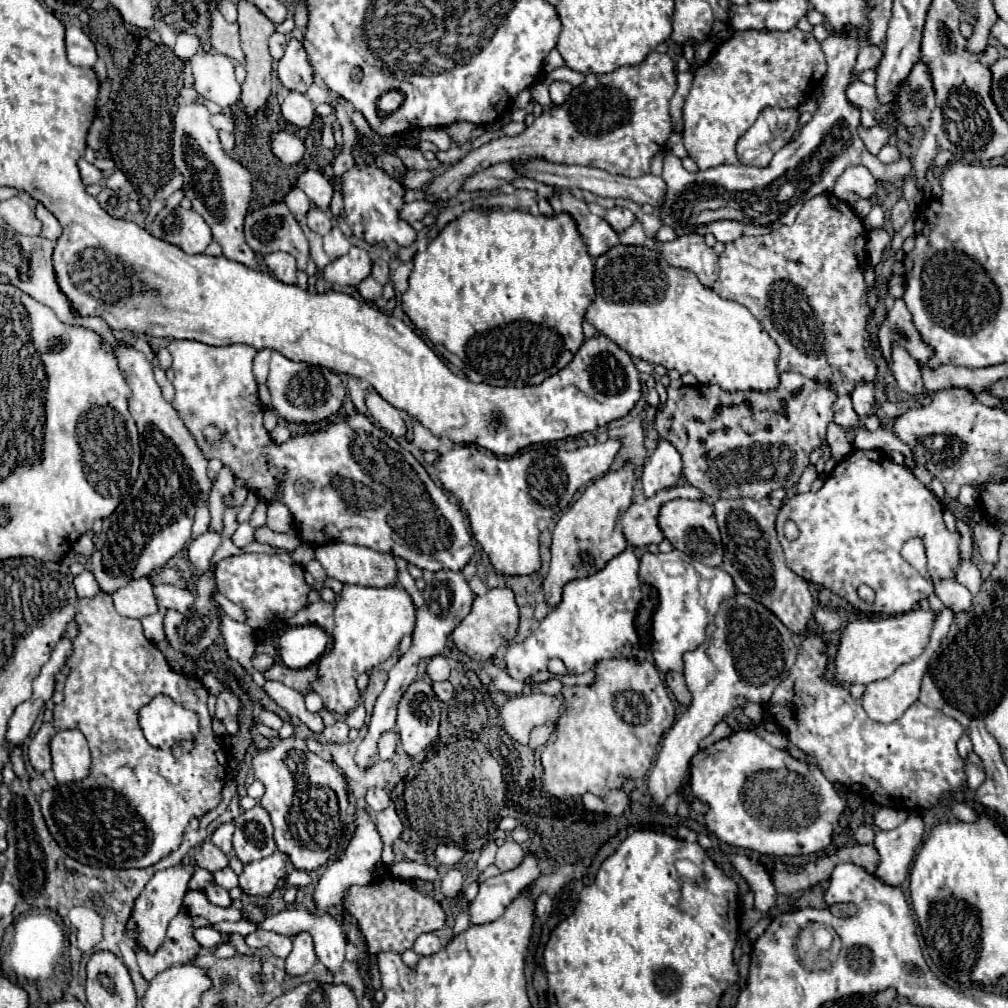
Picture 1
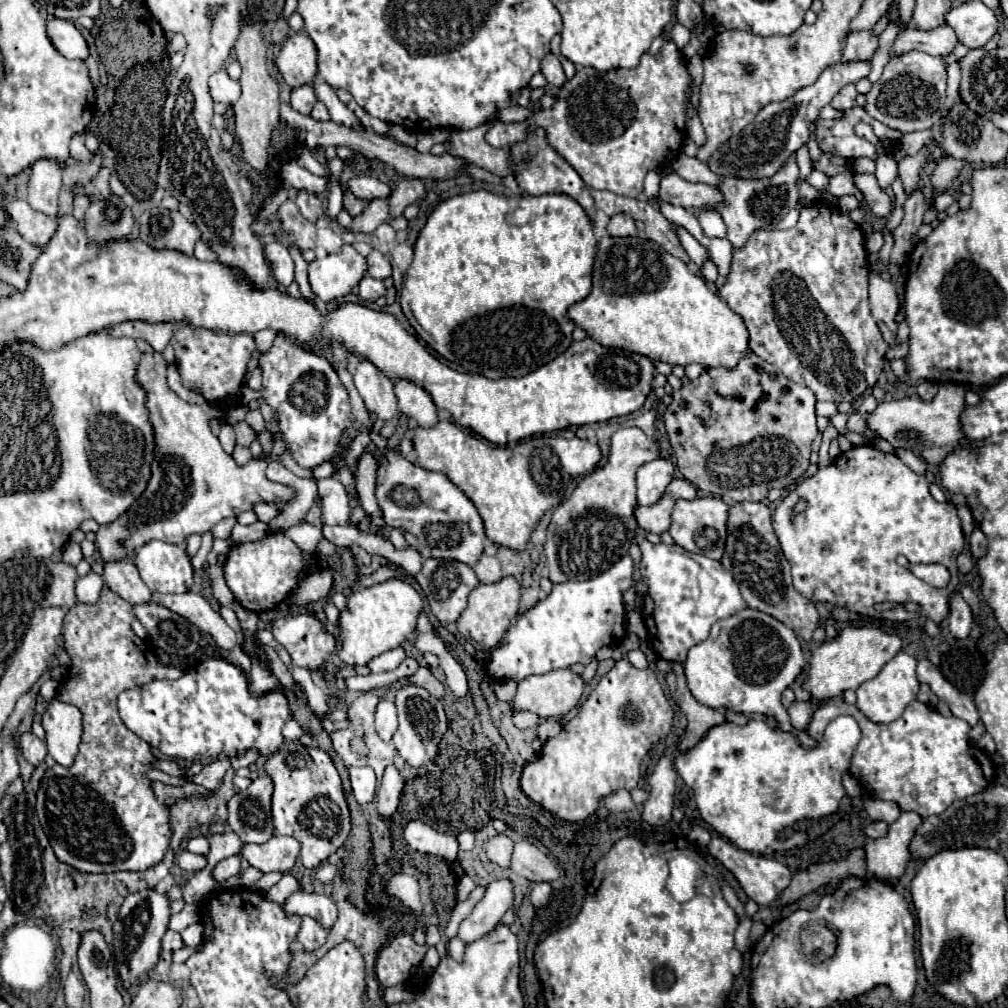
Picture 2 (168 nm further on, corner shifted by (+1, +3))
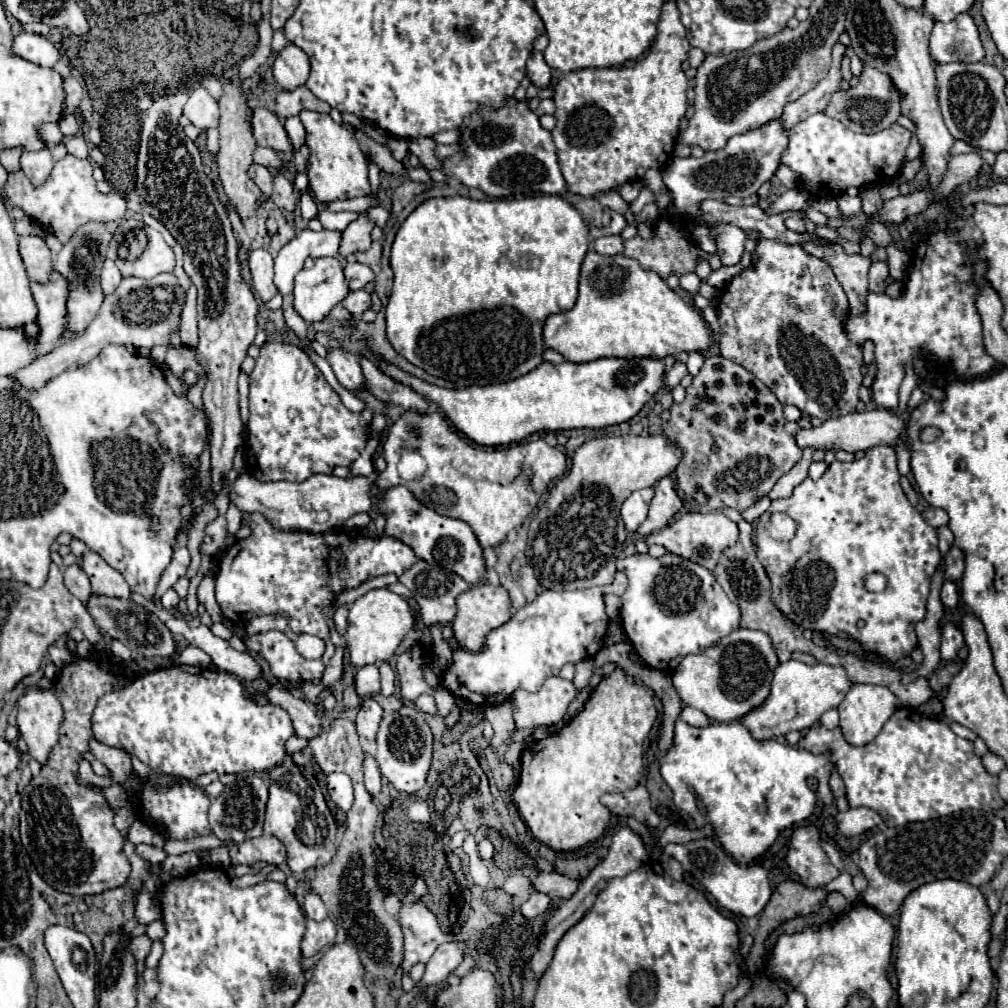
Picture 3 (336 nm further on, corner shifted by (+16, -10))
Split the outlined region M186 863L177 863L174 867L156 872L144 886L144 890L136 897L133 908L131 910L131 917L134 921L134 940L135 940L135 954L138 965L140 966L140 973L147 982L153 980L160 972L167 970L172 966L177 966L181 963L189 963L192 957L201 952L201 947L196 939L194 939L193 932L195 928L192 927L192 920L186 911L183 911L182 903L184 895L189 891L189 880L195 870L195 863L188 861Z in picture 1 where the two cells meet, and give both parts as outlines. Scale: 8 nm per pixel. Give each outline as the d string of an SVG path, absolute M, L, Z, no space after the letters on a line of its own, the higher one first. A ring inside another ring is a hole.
M188 862L188 866L184 866L186 863L177 863L174 867L153 874L148 884L144 886L144 890L136 897L131 910L131 917L134 921L135 949L146 951L148 955L155 955L164 943L168 925L183 911L184 895L189 891L188 883L195 870L195 863Z
M181 911L168 925L166 939L155 955L135 949L140 973L147 982L160 972L181 963L189 963L192 957L201 952L201 947L193 932L192 920L186 911Z

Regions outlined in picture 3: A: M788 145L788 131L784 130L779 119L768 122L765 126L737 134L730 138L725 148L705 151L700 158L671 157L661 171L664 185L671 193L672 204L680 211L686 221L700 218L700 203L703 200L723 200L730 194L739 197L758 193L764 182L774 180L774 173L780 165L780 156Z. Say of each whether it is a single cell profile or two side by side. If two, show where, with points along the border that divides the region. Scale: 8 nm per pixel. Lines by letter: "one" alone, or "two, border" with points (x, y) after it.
A: one

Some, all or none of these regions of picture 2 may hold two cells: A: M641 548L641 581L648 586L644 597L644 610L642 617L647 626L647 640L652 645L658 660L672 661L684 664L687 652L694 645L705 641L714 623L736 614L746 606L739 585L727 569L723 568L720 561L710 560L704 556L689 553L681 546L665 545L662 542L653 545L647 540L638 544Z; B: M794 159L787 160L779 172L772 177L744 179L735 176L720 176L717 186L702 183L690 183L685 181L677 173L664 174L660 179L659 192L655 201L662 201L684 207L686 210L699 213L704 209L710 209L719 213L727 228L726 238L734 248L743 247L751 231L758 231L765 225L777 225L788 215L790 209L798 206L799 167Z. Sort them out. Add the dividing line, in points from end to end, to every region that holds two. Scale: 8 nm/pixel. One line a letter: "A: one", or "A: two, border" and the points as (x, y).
A: one
B: two, border (716, 186), (716, 189), (721, 194), (721, 201), (712, 204), (708, 208)

